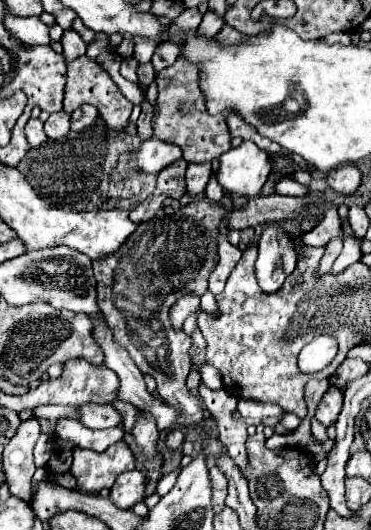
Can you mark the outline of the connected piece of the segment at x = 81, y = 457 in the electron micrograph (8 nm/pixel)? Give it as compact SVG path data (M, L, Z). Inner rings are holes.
M126 441L110 445L106 451L76 449L70 473L78 481L78 491L98 493L104 487L112 487L122 471L130 471L136 465L136 457Z

